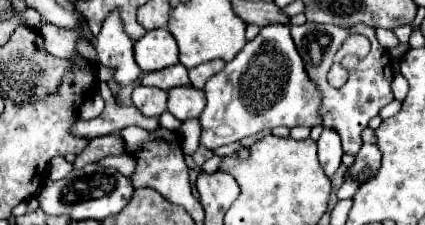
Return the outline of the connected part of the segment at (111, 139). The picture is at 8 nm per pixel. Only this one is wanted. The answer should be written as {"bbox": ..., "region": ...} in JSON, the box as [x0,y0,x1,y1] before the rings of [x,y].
{"bbox":[72,134,124,168],"region":[[[108,134],[108,136],[100,136],[100,138],[92,138],[88,142],[88,146],[84,148],[84,152],[80,152],[76,156],[76,160],[72,162],[74,168],[84,168],[90,162],[98,162],[104,156],[110,154],[124,154],[124,142],[120,142],[118,134]]]}

